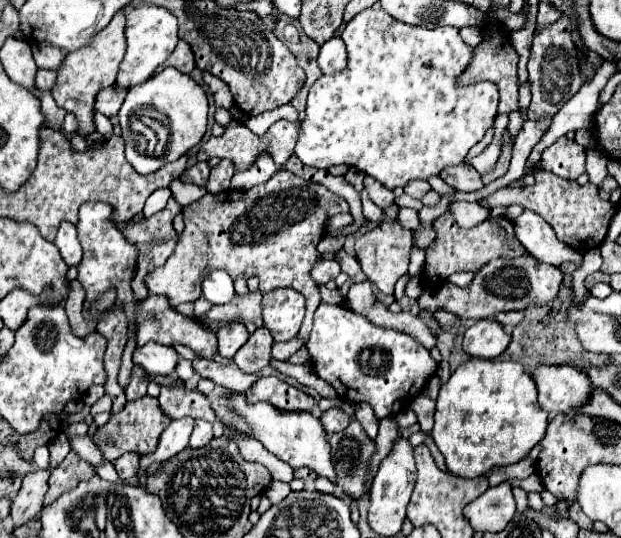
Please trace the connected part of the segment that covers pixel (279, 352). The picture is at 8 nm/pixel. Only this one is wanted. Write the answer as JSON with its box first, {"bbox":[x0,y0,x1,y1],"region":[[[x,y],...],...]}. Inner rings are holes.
{"bbox":[271,337,304,361],"region":[[[299,337],[288,342],[274,342],[271,349],[271,355],[277,360],[286,361],[304,345],[304,340]]]}

